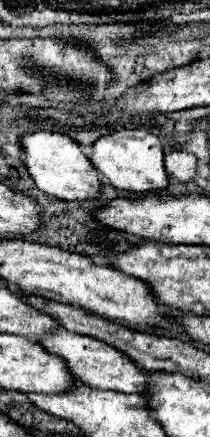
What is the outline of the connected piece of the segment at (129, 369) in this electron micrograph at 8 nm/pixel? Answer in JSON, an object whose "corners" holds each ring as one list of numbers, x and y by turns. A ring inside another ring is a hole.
{"corners":[[55,328,51,334,43,334,39,338,39,344,49,352,59,356,69,374,73,376,73,380,77,384,85,384,85,386,93,386,93,388,101,388,101,390,117,390,117,392,137,392,141,394,145,390,145,372,143,368,135,366,125,354,117,352,115,348,111,348,109,344,103,344,99,340,93,340,89,336,81,336,75,332,69,332,65,328]]}

